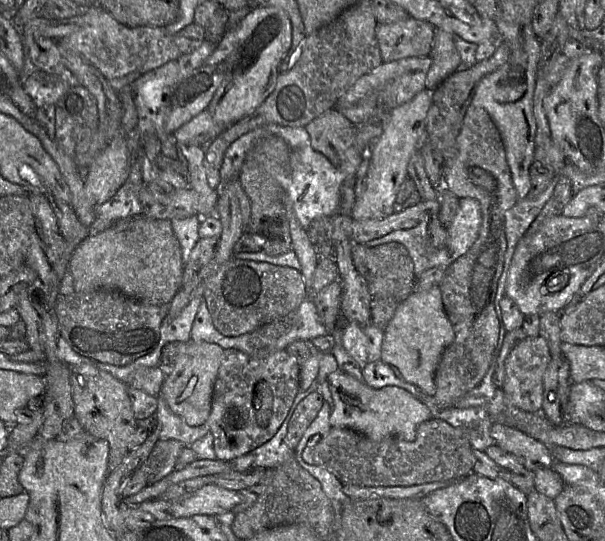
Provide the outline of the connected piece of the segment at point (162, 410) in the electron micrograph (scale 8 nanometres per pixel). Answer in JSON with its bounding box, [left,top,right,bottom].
[156,394,209,446]

